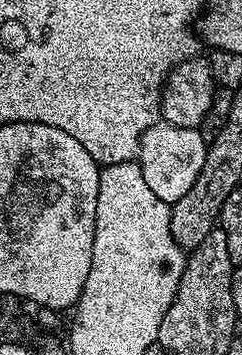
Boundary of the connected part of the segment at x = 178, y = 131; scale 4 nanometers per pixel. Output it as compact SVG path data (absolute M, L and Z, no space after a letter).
M162 120L150 127L138 145L137 161L144 172L144 181L160 200L174 203L180 196L188 193L188 188L196 184L196 176L200 176L200 168L204 168L208 138L202 135L201 129L178 128Z

